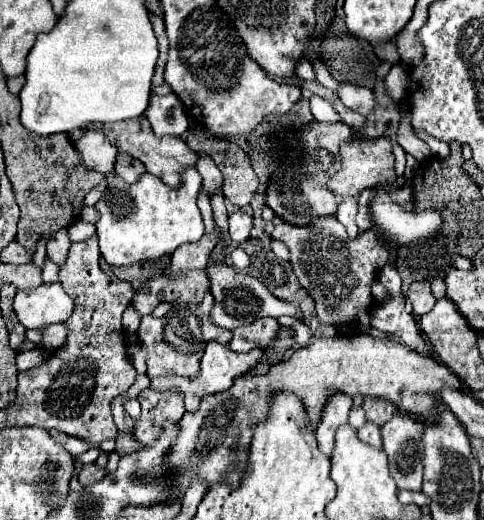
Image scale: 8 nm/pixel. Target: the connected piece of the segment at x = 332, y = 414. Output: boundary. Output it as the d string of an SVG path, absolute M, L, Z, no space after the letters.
M341 393L329 395L329 403L325 403L325 411L321 411L321 419L317 423L317 441L319 441L319 449L325 455L331 455L335 429L347 423L351 405L353 401L349 399L349 395L341 395Z

